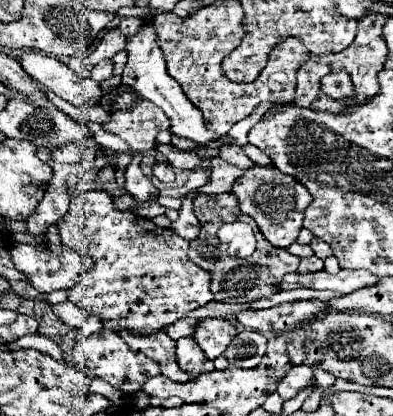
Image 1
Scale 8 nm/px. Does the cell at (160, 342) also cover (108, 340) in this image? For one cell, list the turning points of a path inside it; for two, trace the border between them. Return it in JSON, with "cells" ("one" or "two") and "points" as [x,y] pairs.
{"cells":"two","points":[[117,332],[132,351],[142,352],[150,357],[150,359],[154,358],[154,361],[160,364],[161,374]]}

